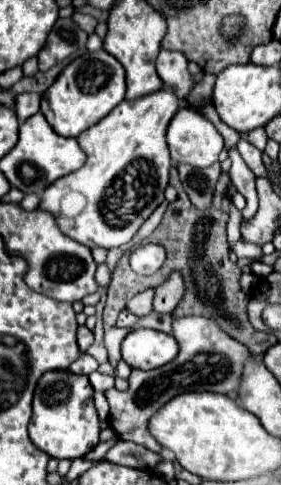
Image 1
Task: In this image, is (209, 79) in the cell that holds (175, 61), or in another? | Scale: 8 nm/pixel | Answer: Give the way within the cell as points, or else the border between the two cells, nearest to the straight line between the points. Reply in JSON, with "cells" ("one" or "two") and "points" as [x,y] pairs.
{"cells":"two","points":[[186,104],[187,98],[190,98],[195,84],[205,75],[204,72]]}

